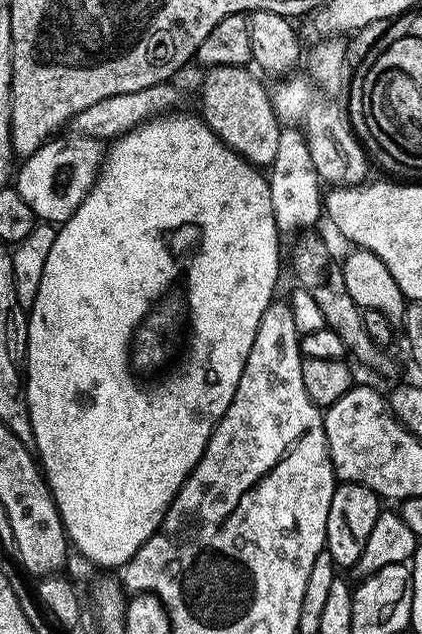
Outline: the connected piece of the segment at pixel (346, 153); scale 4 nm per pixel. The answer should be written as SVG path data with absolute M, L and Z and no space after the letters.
M304 74L296 75L272 84L271 96L277 120L282 125L296 125L305 132L305 140L311 149L311 161L322 184L352 187L366 182L370 178L371 160L353 131L342 104L340 107L333 100L336 98L325 94L312 79Z

